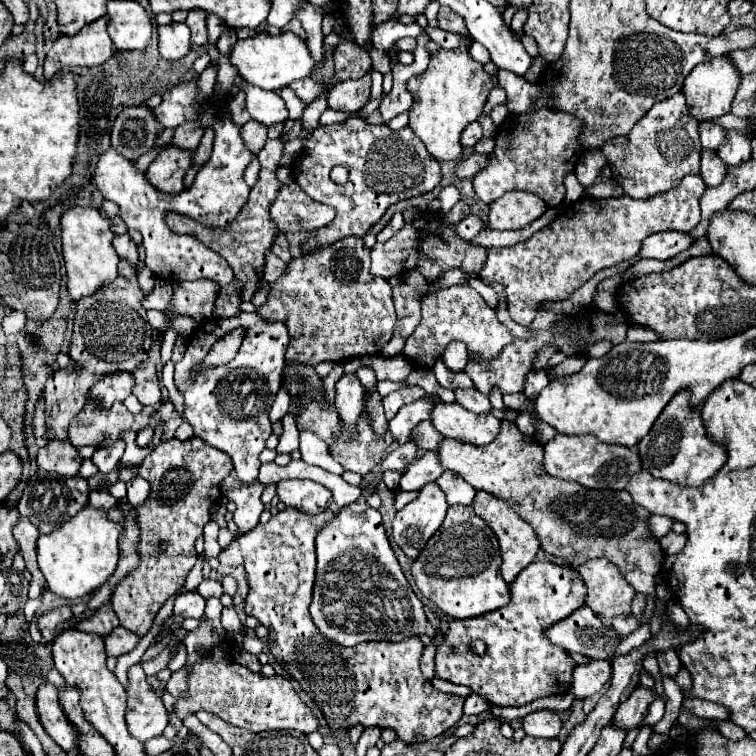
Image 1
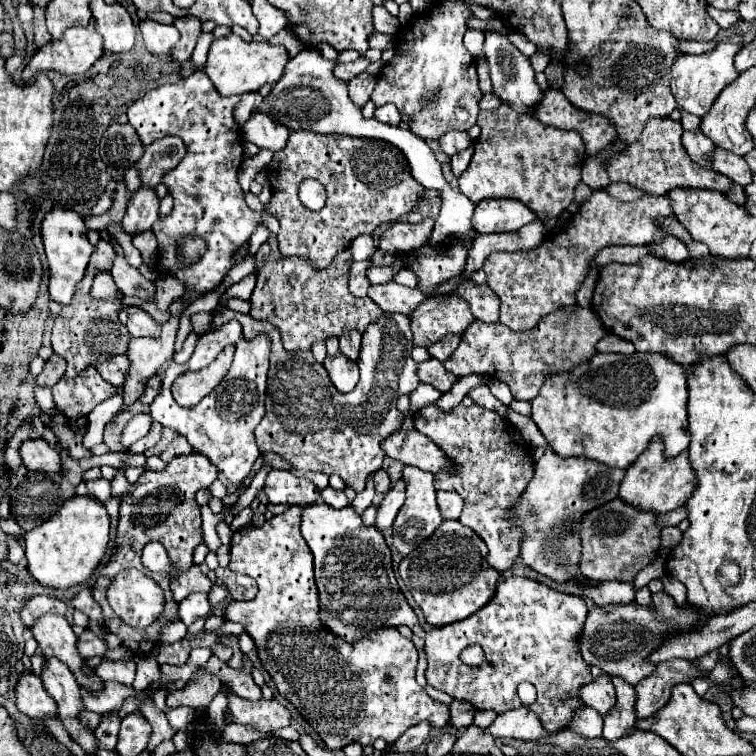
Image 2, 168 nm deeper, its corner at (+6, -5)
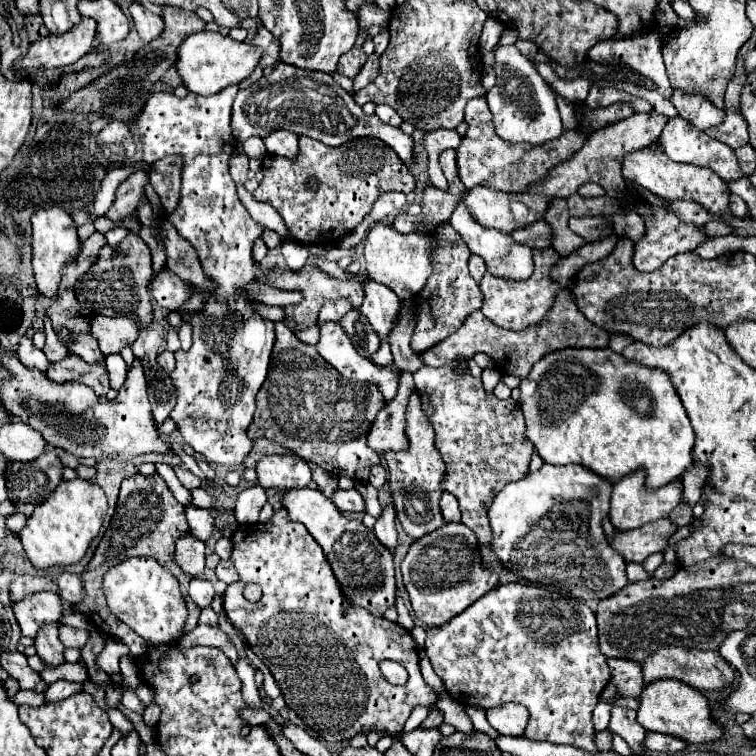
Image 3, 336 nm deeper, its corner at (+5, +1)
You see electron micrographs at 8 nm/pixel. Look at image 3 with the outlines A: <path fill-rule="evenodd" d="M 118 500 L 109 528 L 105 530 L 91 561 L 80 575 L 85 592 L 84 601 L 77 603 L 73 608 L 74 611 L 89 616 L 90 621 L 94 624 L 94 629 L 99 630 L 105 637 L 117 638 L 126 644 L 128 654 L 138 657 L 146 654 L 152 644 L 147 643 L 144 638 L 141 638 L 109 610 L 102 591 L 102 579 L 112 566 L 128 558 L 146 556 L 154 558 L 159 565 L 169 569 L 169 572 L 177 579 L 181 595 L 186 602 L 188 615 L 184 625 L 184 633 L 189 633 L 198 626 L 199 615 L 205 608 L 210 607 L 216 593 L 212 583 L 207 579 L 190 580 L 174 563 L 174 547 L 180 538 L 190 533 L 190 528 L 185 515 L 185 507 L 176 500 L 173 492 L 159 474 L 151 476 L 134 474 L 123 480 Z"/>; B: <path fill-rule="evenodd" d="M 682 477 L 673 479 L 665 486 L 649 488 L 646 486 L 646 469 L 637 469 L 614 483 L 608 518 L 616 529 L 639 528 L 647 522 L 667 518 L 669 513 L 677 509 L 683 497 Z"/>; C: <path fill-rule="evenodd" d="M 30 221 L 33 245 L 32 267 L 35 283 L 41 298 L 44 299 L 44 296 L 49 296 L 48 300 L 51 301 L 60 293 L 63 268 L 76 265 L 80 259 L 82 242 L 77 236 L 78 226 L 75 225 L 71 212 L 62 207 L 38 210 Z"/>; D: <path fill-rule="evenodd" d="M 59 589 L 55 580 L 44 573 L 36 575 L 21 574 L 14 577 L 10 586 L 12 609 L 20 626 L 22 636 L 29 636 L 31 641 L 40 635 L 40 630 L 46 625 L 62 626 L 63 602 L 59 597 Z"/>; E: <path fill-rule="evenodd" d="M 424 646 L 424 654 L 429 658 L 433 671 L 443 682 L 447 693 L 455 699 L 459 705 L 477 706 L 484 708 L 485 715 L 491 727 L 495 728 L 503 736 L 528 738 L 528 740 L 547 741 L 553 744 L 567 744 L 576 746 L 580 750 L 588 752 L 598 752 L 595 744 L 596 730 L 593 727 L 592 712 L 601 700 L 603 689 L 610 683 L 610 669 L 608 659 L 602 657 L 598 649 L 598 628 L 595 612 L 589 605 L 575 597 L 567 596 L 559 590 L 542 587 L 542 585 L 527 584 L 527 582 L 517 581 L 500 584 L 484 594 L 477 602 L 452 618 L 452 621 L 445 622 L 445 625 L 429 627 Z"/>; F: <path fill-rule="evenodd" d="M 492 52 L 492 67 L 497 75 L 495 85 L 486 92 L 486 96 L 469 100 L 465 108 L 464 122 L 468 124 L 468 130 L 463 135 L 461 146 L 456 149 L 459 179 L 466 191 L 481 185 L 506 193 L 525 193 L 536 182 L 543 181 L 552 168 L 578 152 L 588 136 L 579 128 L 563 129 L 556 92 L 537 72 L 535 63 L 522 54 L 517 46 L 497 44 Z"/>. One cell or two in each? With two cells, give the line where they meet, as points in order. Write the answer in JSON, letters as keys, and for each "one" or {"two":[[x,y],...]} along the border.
{"A":{"two":[[190,580],[187,594],[202,610]]},"B":"one","C":"one","D":{"two":[[57,593],[51,590],[41,590],[28,594],[19,601],[12,603]]},"E":{"two":[[485,709],[506,702],[521,703],[529,714],[524,735]]},"F":{"two":[[486,96],[494,130],[503,139],[538,144],[553,139],[563,129]]}}

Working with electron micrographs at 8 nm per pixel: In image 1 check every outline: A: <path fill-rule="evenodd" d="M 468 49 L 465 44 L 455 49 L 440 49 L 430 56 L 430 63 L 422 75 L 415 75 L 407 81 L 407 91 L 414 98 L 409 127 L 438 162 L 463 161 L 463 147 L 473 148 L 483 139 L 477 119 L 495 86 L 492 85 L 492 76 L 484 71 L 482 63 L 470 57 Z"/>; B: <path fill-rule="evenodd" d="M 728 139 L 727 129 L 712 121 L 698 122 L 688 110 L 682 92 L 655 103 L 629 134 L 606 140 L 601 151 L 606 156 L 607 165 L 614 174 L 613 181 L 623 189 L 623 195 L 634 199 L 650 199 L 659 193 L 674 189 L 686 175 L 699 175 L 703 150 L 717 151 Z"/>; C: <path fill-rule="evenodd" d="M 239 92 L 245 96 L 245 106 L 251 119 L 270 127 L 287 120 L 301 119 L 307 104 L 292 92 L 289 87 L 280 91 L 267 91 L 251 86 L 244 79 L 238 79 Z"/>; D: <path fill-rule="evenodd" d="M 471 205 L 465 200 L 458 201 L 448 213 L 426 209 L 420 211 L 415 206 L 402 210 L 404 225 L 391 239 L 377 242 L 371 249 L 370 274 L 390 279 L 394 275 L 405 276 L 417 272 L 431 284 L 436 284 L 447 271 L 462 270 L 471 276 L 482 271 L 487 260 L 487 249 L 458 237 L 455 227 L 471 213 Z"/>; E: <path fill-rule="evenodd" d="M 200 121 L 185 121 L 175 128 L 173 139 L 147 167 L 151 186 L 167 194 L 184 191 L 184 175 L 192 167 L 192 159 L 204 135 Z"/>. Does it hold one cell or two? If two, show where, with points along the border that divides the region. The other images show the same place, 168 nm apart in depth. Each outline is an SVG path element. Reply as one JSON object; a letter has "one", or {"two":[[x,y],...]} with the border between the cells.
{"A":{"two":[[477,120],[474,120],[461,133],[460,141],[463,146]]},"B":{"two":[[699,122],[698,133],[703,149]]},"C":{"two":[[277,92],[286,107],[289,119]]},"D":"one","E":{"two":[[170,143],[182,147],[194,150]]}}

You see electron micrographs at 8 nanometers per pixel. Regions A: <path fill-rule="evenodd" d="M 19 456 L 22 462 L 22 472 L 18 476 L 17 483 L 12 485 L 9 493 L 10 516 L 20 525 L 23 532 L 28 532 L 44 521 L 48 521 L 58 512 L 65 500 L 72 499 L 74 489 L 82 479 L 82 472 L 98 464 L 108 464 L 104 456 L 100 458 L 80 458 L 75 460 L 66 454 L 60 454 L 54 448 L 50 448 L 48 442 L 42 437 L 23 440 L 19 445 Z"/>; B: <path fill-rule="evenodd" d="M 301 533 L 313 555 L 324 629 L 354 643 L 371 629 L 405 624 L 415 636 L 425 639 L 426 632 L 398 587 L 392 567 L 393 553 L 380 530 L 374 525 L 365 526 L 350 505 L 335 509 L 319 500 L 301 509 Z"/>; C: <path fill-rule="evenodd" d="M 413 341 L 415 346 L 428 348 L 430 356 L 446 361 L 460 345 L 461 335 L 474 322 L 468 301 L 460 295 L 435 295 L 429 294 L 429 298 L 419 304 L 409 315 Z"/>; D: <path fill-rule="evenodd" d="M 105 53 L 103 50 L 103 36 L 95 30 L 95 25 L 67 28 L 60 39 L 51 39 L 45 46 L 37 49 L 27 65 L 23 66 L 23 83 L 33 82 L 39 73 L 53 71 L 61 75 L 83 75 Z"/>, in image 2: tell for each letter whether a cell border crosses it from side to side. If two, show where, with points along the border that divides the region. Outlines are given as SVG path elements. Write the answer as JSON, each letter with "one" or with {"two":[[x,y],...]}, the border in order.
{"A":{"two":[[62,454],[57,471],[35,472],[24,470]]},"B":"one","C":{"two":[[460,335],[444,334],[427,347]]},"D":"one"}

